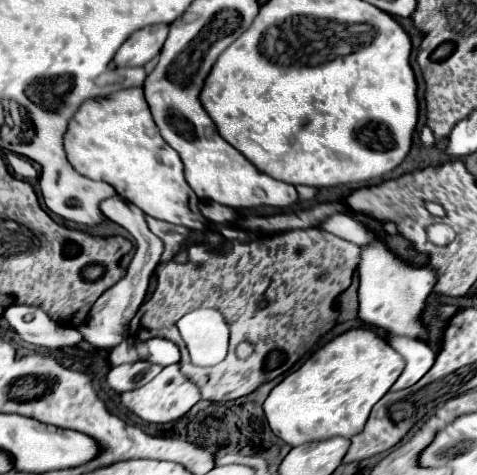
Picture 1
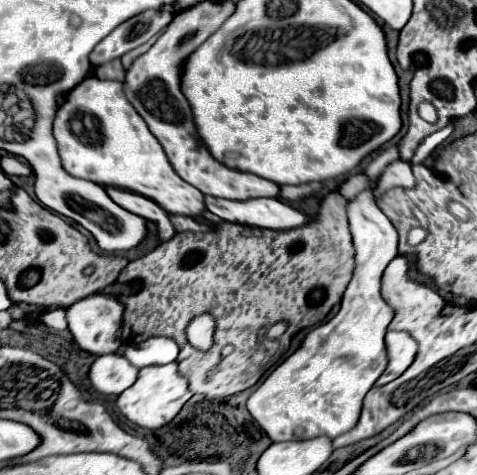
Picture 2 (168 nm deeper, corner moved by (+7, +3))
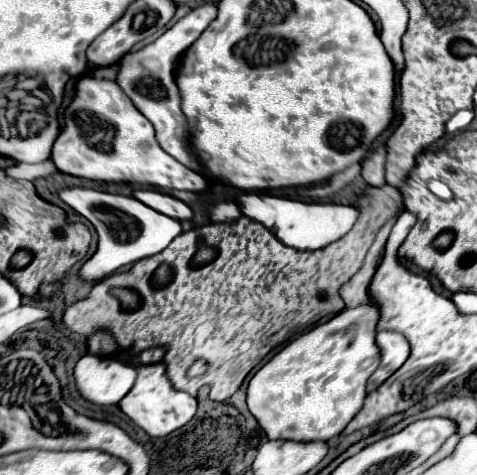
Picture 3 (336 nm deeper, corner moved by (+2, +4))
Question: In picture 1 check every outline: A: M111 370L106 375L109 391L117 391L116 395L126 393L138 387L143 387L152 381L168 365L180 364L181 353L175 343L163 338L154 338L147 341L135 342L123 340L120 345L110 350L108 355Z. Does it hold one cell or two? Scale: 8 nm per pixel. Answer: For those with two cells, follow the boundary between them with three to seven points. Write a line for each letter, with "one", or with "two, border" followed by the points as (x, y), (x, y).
A: two, border (112, 366), (124, 362), (146, 360), (160, 364), (163, 367)

